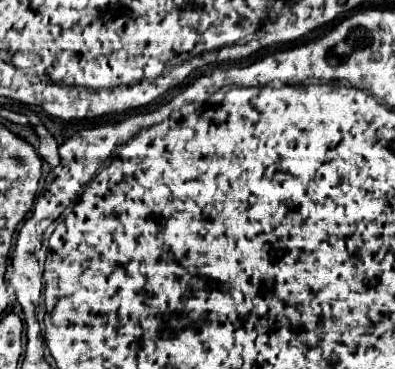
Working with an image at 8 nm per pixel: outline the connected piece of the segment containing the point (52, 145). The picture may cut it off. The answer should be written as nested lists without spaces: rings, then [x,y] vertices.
[[[40,123],[34,127],[38,139],[40,139],[40,147],[38,147],[38,153],[40,157],[50,165],[50,167],[56,167],[56,163],[60,163],[60,157],[58,157],[58,143],[56,139],[48,133],[48,129]]]

